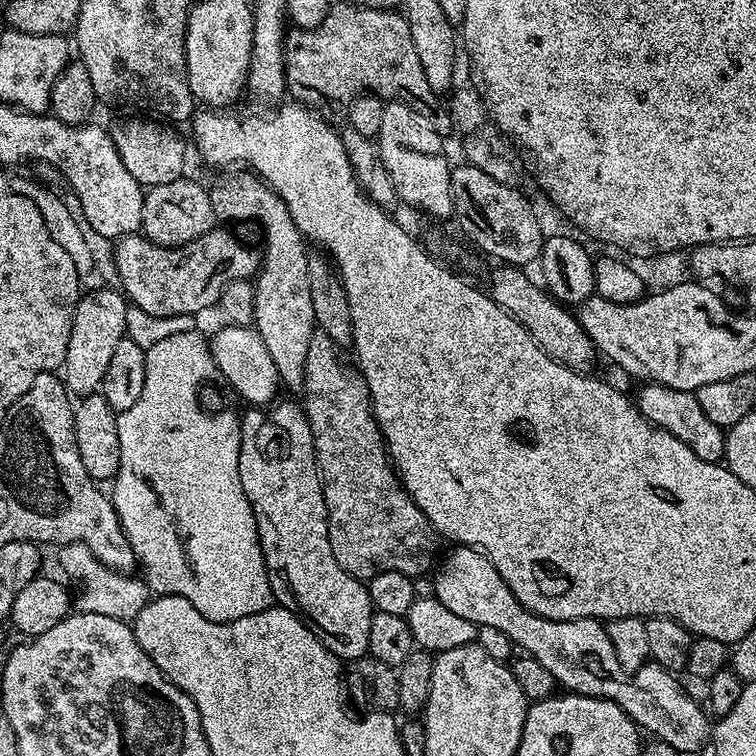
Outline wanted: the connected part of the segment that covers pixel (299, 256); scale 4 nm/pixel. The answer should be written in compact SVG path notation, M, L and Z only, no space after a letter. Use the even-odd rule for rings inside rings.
M228 170L216 185L211 185L208 197L212 214L217 221L257 220L264 231L264 248L260 257L260 270L254 277L255 329L266 342L266 351L278 370L278 378L285 389L300 394L304 391L306 353L310 338L317 332L314 306L310 303L310 255L306 237L294 226L290 210L282 198L265 180L251 170ZM305 244L305 245L304 245ZM308 248L309 249L308 249Z

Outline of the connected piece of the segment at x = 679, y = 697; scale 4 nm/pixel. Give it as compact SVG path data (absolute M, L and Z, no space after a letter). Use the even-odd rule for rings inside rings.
M456 546L451 550L453 552L445 558L444 565L442 565L442 560L434 572L434 577L436 576L434 595L437 600L442 602L442 606L450 606L450 610L454 610L454 614L460 615L461 618L466 618L466 622L474 622L480 628L494 626L494 630L506 634L521 653L533 656L538 662L542 662L542 666L546 666L546 670L550 670L550 674L561 689L578 696L613 700L614 703L626 710L626 714L636 723L637 728L643 730L647 735L649 732L649 737L675 746L707 742L709 717L707 715L704 717L700 713L699 706L684 693L683 686L676 681L677 677L667 668L663 668L658 663L649 662L643 664L637 672L631 673L630 676L630 673L622 670L622 665L618 662L618 654L614 654L612 649L608 629L601 621L590 618L547 620L536 616L533 612L527 612L518 602L518 598L514 598L510 586L506 586L506 582L502 582L502 574L498 574L498 570L488 561L488 557L483 552L463 546Z

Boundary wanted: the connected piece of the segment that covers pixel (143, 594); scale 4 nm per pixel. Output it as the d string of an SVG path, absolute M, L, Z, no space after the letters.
M68 543L58 549L58 564L72 578L82 578L82 590L76 604L77 611L105 615L124 623L135 621L137 614L148 604L148 586L139 577L108 568L93 556L85 543Z

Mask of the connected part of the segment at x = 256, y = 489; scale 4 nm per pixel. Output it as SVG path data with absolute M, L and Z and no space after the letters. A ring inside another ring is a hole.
M281 399L268 407L252 406L247 409L248 413L240 416L240 453L238 454L238 478L242 482L242 490L252 507L254 522L256 523L256 533L260 539L260 549L264 555L264 565L268 571L268 581L272 587L272 595L275 603L281 608L290 610L296 616L303 618L305 626L320 639L322 646L326 646L332 651L332 655L341 661L356 660L365 655L368 651L370 642L370 618L374 611L370 602L370 594L366 587L365 581L356 580L342 566L338 566L338 558L334 558L334 550L330 550L330 534L328 533L328 511L324 501L324 487L320 481L320 471L316 465L316 451L314 450L314 438L310 430L308 416L304 413L303 407L292 400Z

